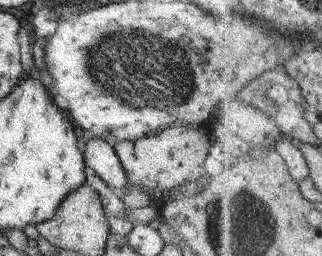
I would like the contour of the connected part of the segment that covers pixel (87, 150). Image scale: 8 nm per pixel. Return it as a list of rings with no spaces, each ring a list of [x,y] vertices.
[[[101,138],[87,140],[87,144],[83,148],[82,158],[84,167],[89,168],[107,186],[117,191],[125,188],[127,178],[115,152],[105,140],[101,140]]]

